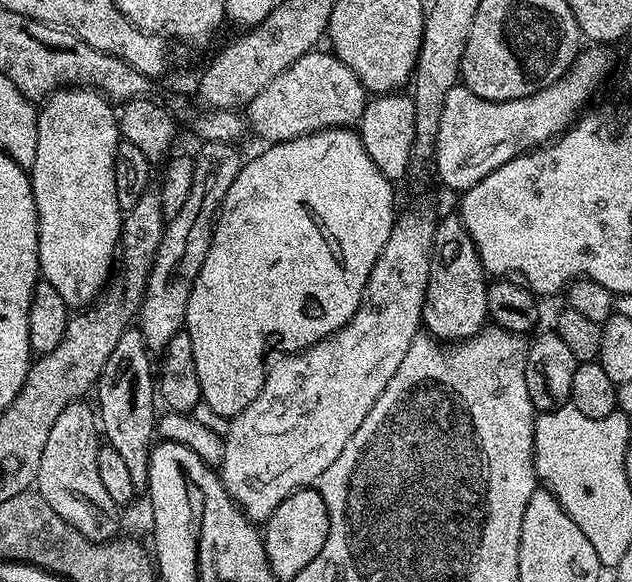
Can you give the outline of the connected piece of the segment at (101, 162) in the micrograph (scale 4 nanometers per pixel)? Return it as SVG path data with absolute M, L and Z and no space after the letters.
M85 86L59 88L46 97L38 112L36 162L29 169L38 215L38 271L41 279L49 282L74 310L85 309L102 295L116 267L124 215L116 202L114 155L119 139L115 105L95 89Z

